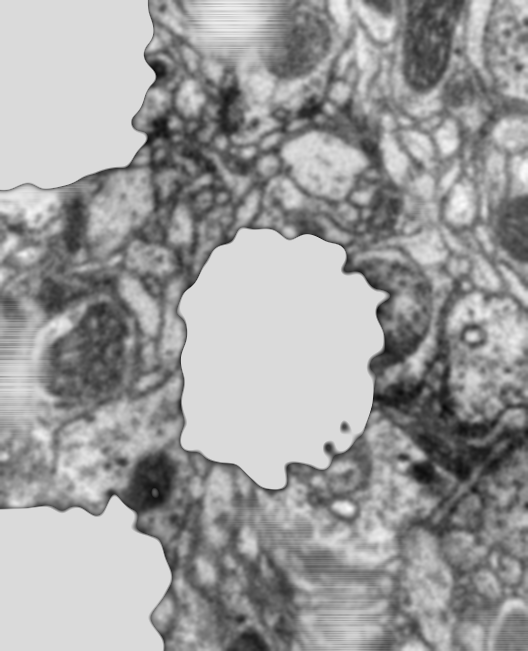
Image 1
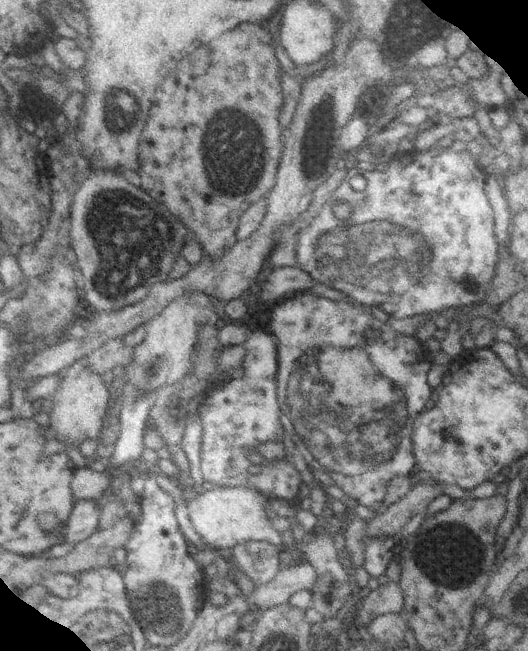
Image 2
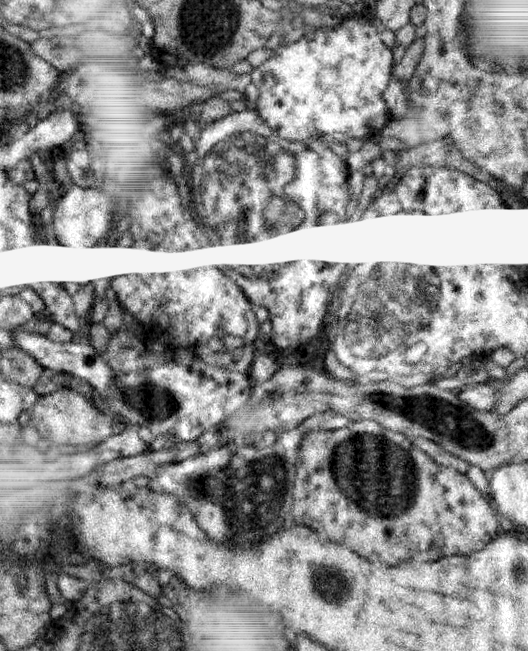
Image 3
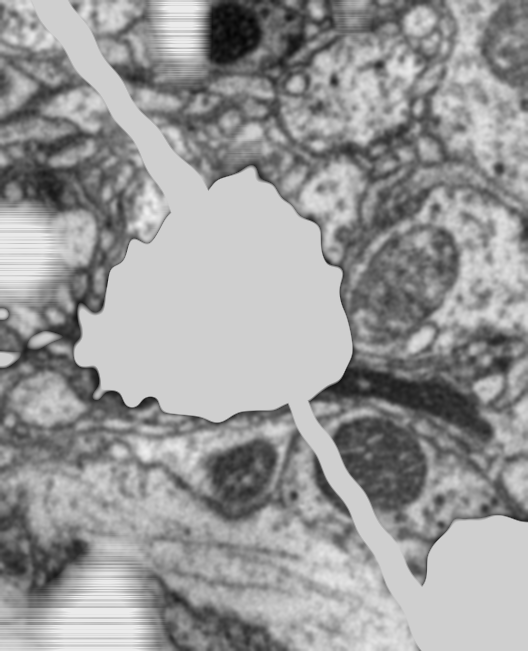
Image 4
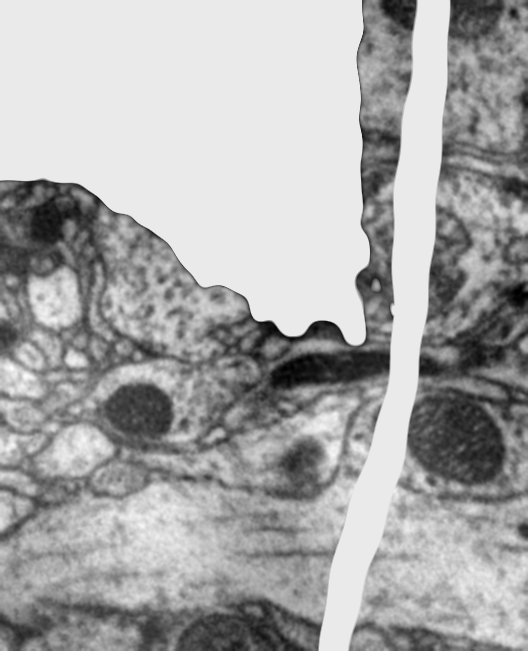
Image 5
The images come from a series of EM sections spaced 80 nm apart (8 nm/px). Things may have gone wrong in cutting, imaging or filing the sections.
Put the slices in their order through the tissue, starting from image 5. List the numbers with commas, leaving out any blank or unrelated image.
5, 4, 3, 2, 1

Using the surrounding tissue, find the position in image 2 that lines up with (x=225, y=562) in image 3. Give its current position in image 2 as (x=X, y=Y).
(x=68, y=211)

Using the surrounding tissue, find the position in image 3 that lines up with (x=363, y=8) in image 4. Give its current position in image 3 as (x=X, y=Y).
(x=331, y=5)

